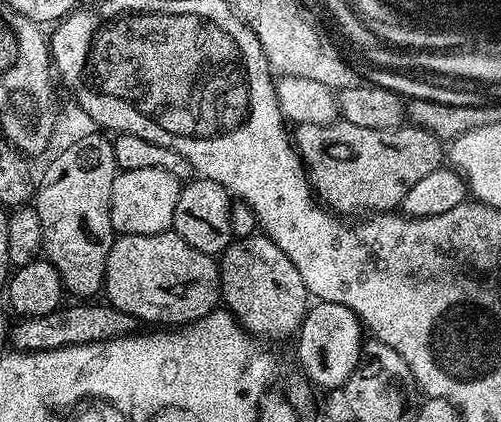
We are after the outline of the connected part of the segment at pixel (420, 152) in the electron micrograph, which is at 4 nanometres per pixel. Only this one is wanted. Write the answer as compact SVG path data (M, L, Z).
M340 118L323 126L299 124L295 128L295 147L321 203L345 218L400 209L407 190L443 164L442 141L412 126L367 130L367 126L355 126Z

